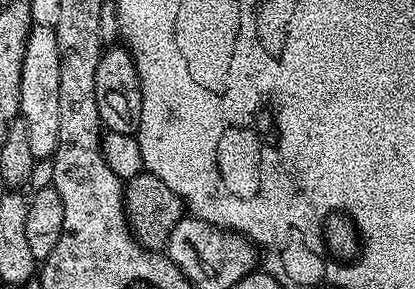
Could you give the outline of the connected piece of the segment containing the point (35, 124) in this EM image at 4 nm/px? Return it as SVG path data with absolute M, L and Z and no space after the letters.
M33 23L30 38L26 38L26 58L22 62L19 119L26 122L26 135L30 141L30 154L36 160L56 155L58 146L58 38L51 23Z

